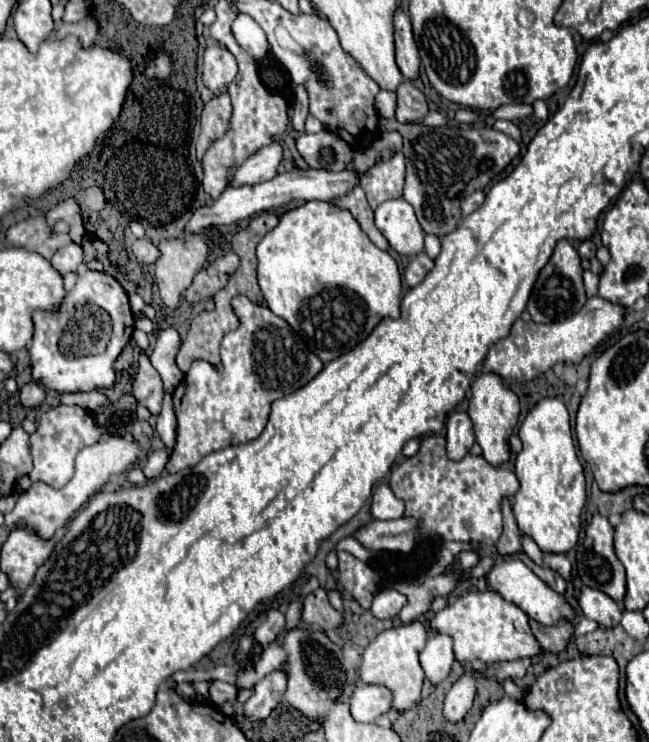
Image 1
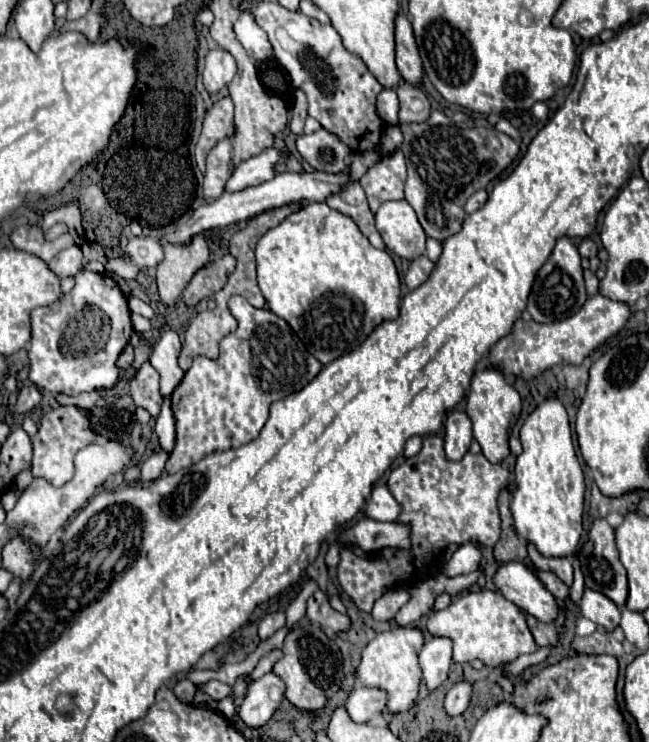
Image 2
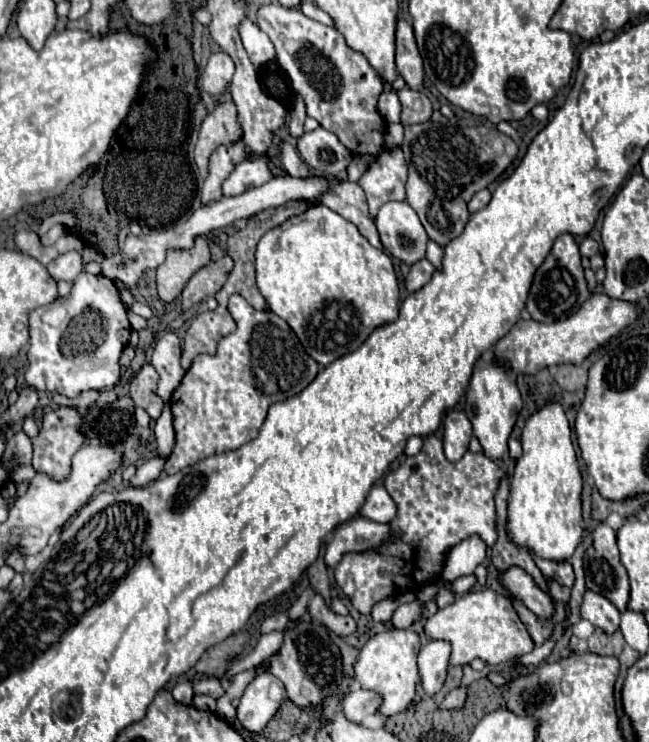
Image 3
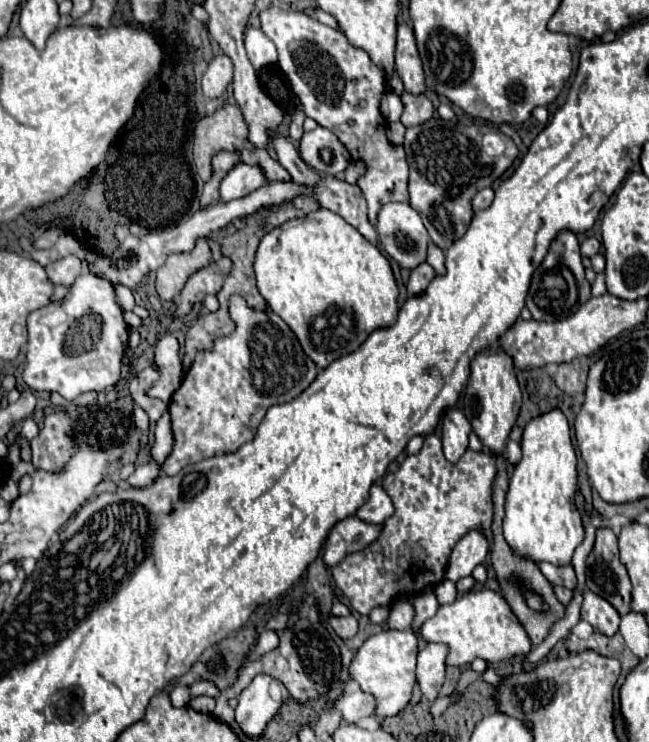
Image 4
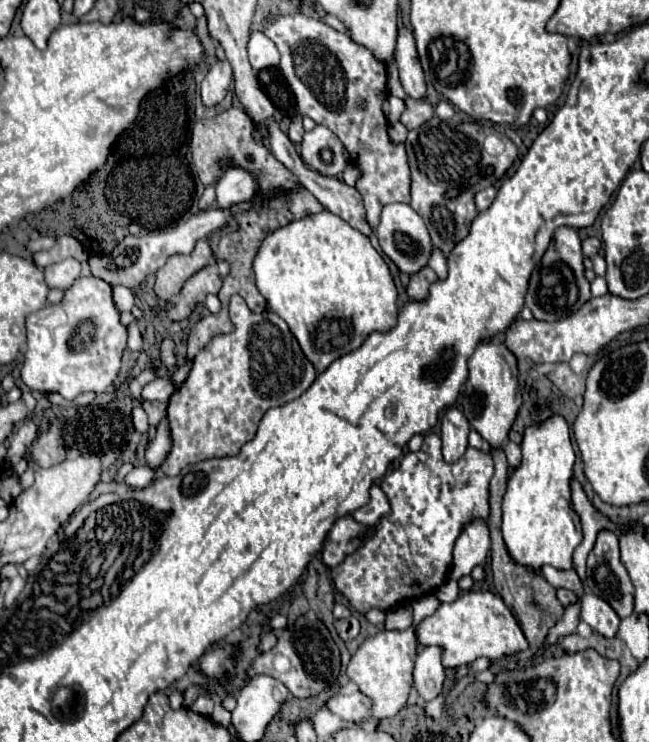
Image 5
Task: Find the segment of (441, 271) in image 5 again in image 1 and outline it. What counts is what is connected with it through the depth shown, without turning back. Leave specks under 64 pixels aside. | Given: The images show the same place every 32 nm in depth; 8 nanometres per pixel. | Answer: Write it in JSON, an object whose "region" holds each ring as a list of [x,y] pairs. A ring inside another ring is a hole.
{"region":[[[426,234],[426,238],[424,238],[424,248],[426,248],[426,254],[428,254],[430,258],[436,258],[438,252],[440,252],[440,240],[438,240],[438,236]]]}

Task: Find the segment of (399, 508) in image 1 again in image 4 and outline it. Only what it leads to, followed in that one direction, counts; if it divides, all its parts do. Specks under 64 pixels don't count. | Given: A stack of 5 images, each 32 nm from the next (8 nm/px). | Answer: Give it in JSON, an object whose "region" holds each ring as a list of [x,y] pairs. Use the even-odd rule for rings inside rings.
{"region":[[[374,484],[370,488],[368,502],[356,512],[360,520],[374,522],[374,524],[384,524],[392,514],[394,514],[394,504],[380,484]]]}

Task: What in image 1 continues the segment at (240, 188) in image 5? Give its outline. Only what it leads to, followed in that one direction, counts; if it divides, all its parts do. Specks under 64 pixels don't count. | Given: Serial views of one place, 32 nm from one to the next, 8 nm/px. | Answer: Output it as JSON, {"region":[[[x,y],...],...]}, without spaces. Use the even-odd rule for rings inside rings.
{"region":[[[274,140],[272,144],[260,148],[254,156],[250,156],[242,168],[238,168],[232,186],[240,184],[258,184],[272,180],[278,174],[278,164],[282,160],[282,146]]]}

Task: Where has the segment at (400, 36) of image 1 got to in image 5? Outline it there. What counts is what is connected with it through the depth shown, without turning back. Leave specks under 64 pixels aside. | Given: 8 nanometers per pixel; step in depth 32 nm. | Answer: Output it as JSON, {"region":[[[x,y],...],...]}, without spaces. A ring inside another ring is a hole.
{"region":[[[402,26],[398,30],[398,42],[396,42],[396,66],[400,72],[400,82],[408,96],[422,98],[426,96],[426,82],[424,72],[418,60],[416,42],[412,36],[412,30]]]}

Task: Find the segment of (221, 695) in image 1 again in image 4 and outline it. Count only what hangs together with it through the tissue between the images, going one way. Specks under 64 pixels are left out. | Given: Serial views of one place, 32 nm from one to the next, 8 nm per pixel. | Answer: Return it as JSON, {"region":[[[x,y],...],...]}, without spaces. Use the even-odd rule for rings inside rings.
{"region":[[[200,680],[200,682],[194,682],[192,686],[190,686],[190,692],[192,692],[192,698],[196,698],[196,696],[212,696],[212,698],[216,698],[216,696],[220,696],[220,688],[214,684],[214,682],[208,682],[208,680]]]}

